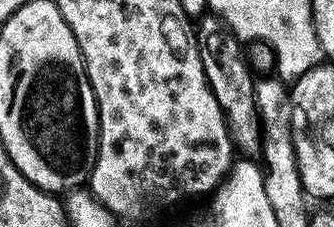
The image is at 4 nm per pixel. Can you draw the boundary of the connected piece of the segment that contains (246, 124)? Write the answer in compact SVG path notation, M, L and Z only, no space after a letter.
M214 16L203 18L196 37L201 53L202 68L206 81L216 97L217 103L225 113L226 128L229 129L230 141L235 150L244 157L255 158L262 151L263 130L261 116L254 99L254 77L251 77L241 55L241 42L227 31Z

